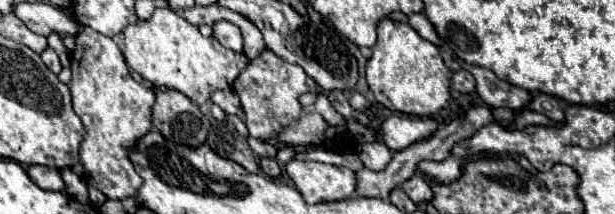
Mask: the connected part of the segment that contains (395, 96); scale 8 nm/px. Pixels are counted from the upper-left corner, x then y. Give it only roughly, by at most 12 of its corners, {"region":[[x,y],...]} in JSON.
{"region":[[384,17],[366,65],[376,101],[448,105],[452,71],[408,23]]}

